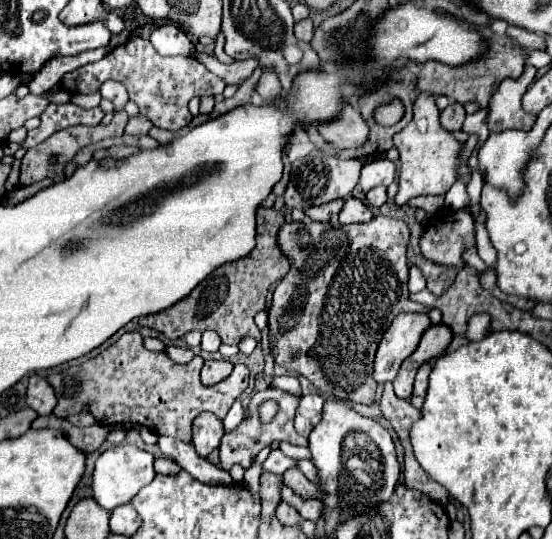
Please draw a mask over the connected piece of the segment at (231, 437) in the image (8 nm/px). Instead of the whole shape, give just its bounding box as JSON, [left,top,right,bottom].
[219,388,307,470]

